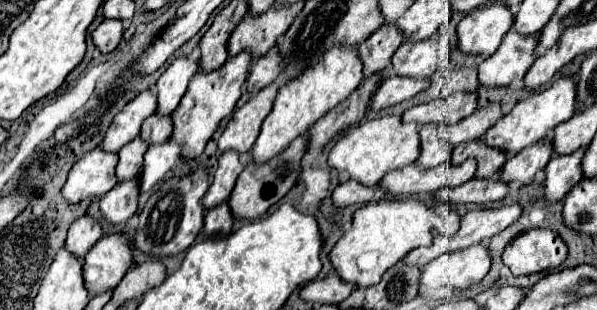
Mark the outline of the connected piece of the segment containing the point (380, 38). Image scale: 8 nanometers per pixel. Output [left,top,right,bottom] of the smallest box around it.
[357,23,403,77]

